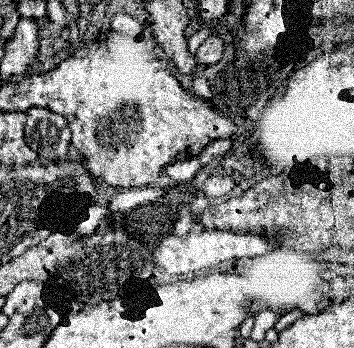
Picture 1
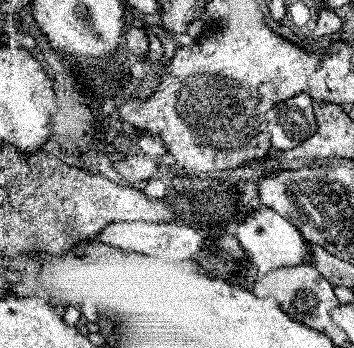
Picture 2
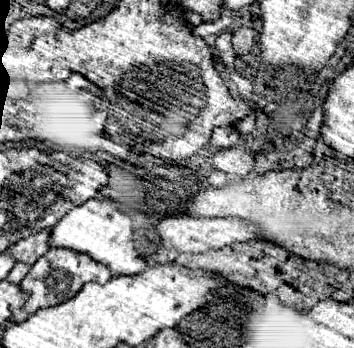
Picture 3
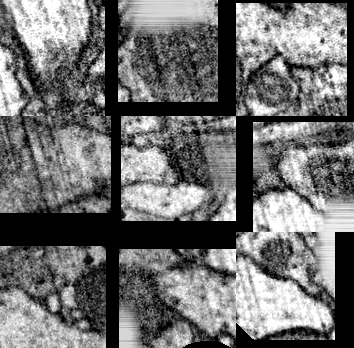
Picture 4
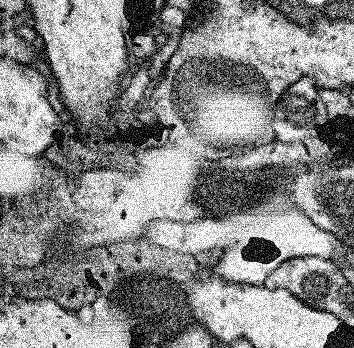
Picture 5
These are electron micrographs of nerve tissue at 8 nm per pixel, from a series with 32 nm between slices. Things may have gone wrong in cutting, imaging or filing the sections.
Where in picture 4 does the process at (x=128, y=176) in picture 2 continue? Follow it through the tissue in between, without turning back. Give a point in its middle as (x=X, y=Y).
(x=129, y=123)

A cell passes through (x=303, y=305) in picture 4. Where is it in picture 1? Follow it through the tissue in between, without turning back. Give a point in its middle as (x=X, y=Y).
(x=101, y=341)

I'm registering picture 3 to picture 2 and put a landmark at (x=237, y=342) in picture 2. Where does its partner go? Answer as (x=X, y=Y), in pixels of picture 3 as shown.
(x=122, y=328)

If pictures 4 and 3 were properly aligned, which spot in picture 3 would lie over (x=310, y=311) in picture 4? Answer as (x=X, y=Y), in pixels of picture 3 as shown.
(x=21, y=336)

